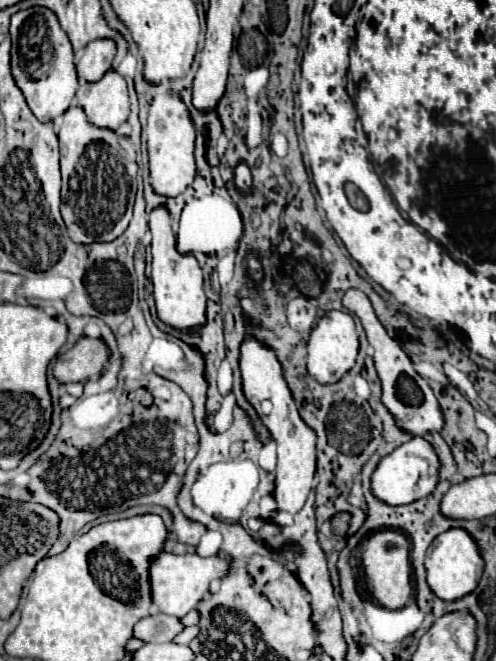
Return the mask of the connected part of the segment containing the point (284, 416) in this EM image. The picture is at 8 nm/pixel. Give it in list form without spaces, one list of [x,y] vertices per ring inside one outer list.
[[[248,335],[240,345],[240,371],[242,371],[244,395],[254,405],[264,425],[268,427],[270,437],[278,445],[274,497],[282,509],[290,513],[298,513],[304,507],[308,493],[314,487],[316,435],[314,431],[310,431],[310,427],[306,427],[304,419],[298,415],[294,395],[290,395],[290,387],[286,387],[286,379],[282,375],[282,365],[276,357],[276,351],[268,343]]]

